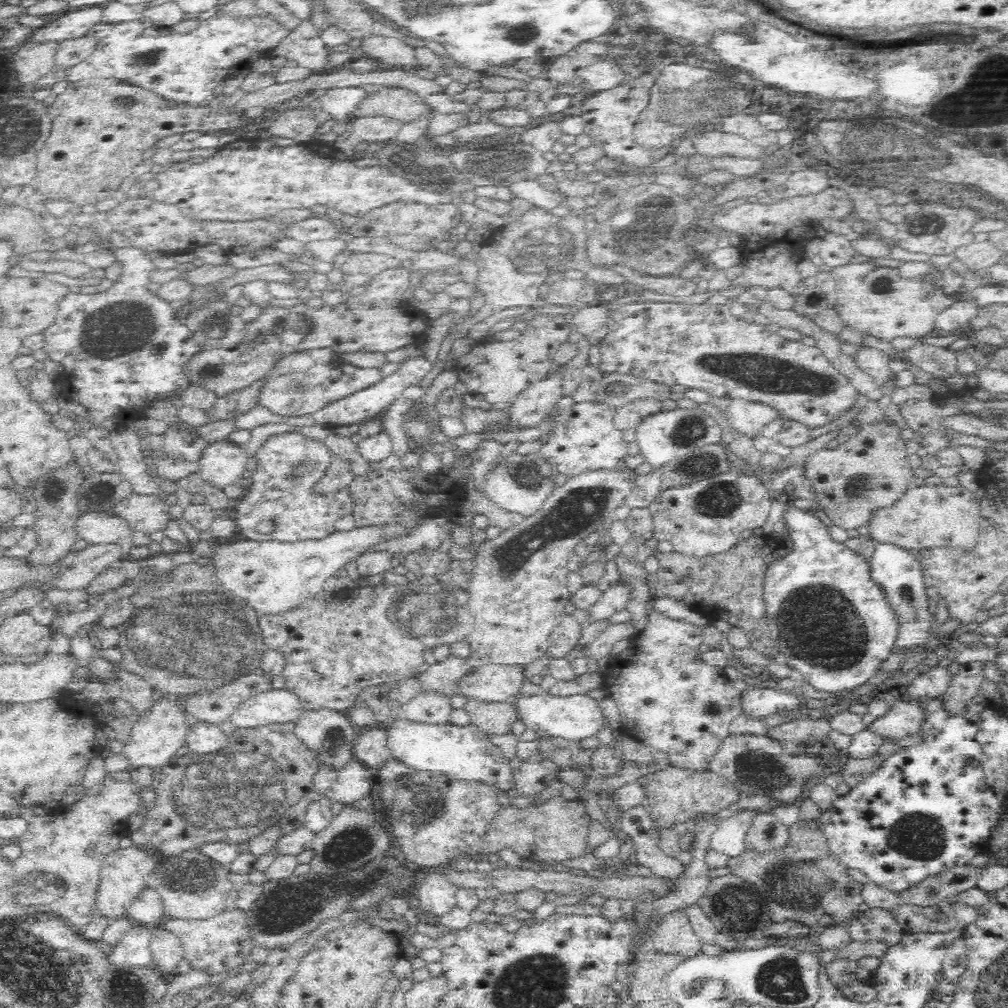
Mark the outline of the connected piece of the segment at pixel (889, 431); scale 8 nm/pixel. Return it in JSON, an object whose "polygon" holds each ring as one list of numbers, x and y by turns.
{"polygon":[[884,415,873,422,860,422,856,417,852,419,851,424,856,426,856,432,847,439,842,439,838,447,835,449,818,449,804,460,806,483,810,485,817,497,816,508,824,510,833,524,844,528,846,531,853,528,859,529,878,510,894,506,904,496,904,493,912,487,911,482,915,479,913,469,908,463,909,454,906,451,905,440,900,437,901,429,896,422]]}

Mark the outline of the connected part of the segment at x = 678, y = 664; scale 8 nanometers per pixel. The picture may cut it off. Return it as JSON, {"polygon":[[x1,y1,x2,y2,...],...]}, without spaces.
{"polygon":[[649,610,645,627,641,632,637,633,630,640,630,644,621,653,615,656,609,656,608,668,604,671,604,684,602,686,605,694,613,698,617,703,618,714,620,715,620,733,622,735,636,737,638,740,644,741,649,750,661,762,667,763,669,766,688,768,695,771,704,771,712,756,716,754,718,745,728,737,728,727,730,722,741,714,741,693,734,688,722,668,720,666,712,666,696,659,697,654,703,648,703,630,701,627,694,626,683,620,672,620,666,618,661,612]]}

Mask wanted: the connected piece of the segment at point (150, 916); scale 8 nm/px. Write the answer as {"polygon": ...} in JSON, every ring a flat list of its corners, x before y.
{"polygon":[[147,887,127,908,126,916,131,924,152,928,165,919,163,912,163,902,159,894,154,888]]}

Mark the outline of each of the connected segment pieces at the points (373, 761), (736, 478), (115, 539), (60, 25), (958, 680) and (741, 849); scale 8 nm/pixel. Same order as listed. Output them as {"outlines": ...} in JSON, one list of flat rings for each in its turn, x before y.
{"outlines":[[[377,725,361,731,354,753,359,762,376,772,390,761,396,758,389,748,390,732,388,725]],[[732,467,716,476,702,478,659,494,655,504,651,505,651,513,655,515,655,536,672,543,673,548,678,552,688,550,688,554,694,554,694,556,725,553,740,541,744,530,754,530,766,524,771,502,767,485,761,483,754,475,745,473,744,468]],[[106,512,81,514,76,529,79,537,89,544,114,544,131,546,133,531,128,520,120,515]],[[82,8,78,12,66,12,66,16,58,16,58,19,50,20,48,26,38,28,30,36,30,44,38,46,44,42,61,43,70,39,85,36,91,26,102,23,100,8]],[[982,659,959,663,958,672,951,677,943,695,953,714,960,714,968,706,968,702,980,692,982,684,986,682,984,678,986,661]],[[754,810,736,811,731,817,718,821,718,826,712,831,709,841,710,848,732,856,740,856,746,851,745,836,750,828]]]}

